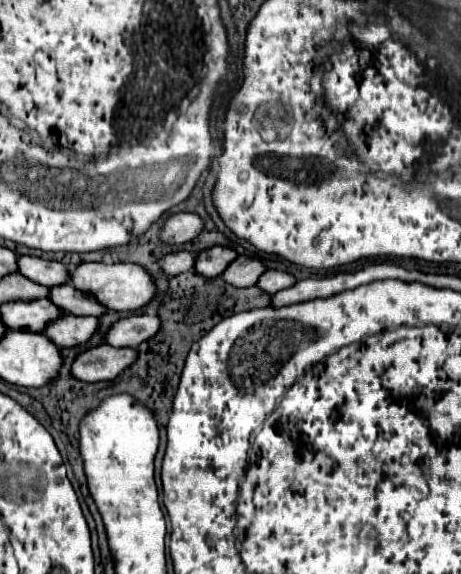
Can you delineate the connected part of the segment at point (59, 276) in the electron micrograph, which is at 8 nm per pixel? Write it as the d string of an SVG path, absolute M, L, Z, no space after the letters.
M31 255L17 257L17 271L23 277L31 279L33 283L39 283L45 287L61 285L61 283L67 283L67 279L69 279L69 271L65 265L43 259L43 257L31 257Z

